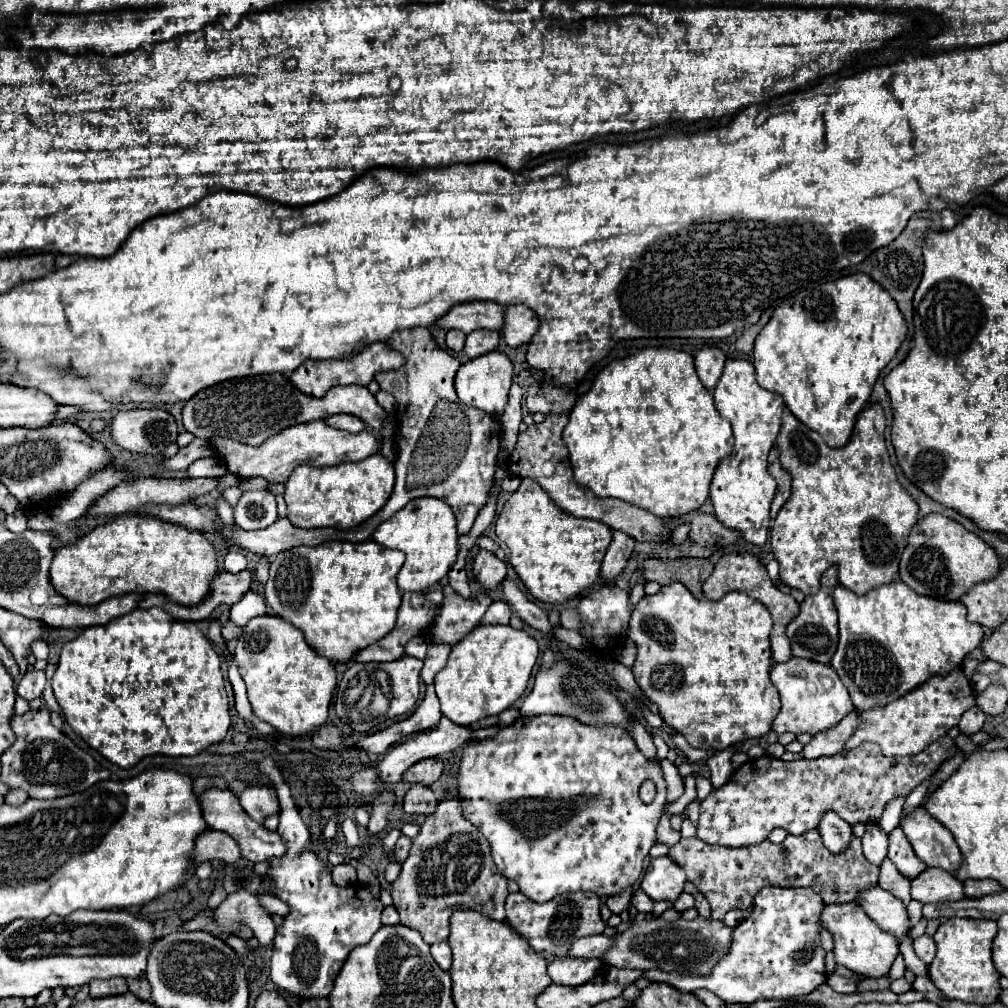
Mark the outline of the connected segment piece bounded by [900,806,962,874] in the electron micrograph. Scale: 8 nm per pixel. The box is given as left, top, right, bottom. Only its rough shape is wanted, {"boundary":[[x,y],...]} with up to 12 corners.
{"boundary":[[918,806],[900,828],[916,856],[956,874],[962,852],[952,834]]}

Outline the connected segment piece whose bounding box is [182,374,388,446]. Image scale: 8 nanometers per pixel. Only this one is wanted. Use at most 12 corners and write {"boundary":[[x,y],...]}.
{"boundary":[[284,374],[226,380],[184,404],[186,432],[258,446],[340,412],[376,430],[388,416],[364,386],[322,398]]}

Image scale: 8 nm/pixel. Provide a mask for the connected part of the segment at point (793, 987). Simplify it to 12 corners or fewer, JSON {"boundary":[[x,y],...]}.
{"boundary":[[762,888],[710,976],[650,970],[740,1004],[826,982],[824,900]]}

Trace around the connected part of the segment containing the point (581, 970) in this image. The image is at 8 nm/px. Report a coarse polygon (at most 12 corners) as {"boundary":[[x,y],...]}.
{"boundary":[[560,958],[548,964],[554,984],[586,984],[600,960]]}

